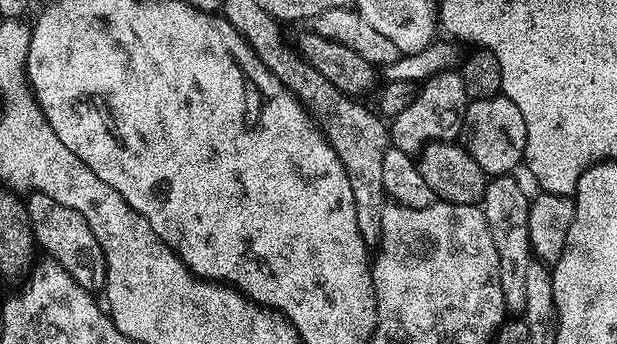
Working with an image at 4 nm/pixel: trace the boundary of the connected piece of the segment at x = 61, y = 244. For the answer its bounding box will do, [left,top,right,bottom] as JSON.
[25,191,107,293]

